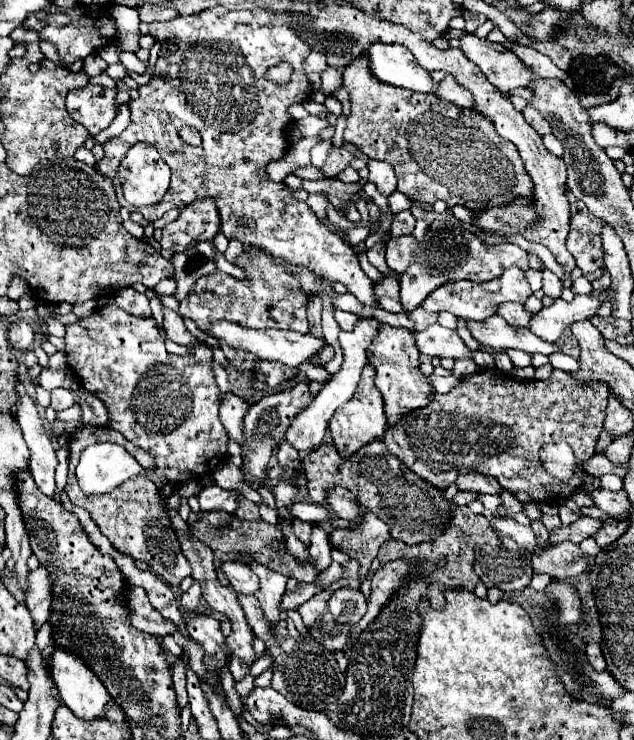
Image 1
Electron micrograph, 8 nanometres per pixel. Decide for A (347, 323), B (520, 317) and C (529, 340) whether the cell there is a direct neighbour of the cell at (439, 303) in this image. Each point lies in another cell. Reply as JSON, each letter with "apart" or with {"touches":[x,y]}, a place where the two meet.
{"A":"apart","B":{"touches":[507,301]},"C":{"touches":[480,321]}}

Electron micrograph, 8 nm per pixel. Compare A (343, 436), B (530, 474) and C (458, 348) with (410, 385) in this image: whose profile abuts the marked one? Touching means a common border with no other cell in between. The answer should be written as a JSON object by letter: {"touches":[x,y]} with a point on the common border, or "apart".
{"A":{"touches":[379,392]},"B":{"touches":[410,410]},"C":{"touches":[415,342]}}

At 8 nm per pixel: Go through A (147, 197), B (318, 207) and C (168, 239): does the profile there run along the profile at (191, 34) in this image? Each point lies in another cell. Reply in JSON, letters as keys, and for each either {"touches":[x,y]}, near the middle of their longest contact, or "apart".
{"A":{"touches":[120,180]},"B":{"touches":[312,211]},"C":{"touches":[216,205]}}

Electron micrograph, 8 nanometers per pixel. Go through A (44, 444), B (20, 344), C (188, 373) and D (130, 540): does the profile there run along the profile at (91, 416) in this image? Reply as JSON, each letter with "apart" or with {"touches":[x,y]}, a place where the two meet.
{"A":"apart","B":"apart","C":{"touches":[106,409]},"D":{"touches":[94,425]}}

